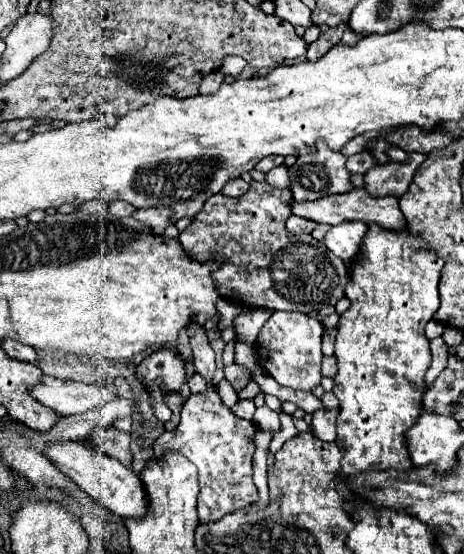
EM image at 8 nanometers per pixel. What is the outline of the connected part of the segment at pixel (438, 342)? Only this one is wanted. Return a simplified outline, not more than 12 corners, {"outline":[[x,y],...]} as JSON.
{"outline":[[442,337],[430,341],[432,365],[426,371],[426,385],[446,367],[448,345]]}

